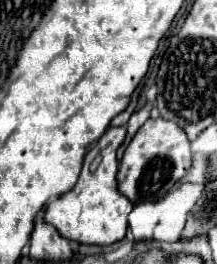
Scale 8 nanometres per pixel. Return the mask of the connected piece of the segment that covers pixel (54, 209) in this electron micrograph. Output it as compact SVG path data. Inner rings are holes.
M126 126L108 128L98 142L94 144L94 148L86 154L76 186L66 196L62 196L62 198L58 198L46 206L44 222L52 224L62 238L78 242L78 244L110 246L110 244L114 244L126 236L128 214L132 212L134 206L130 204L130 200L124 194L120 194L118 180L116 180L116 174L118 174L116 152L124 142L126 133ZM92 162L100 162L96 172L90 172Z

